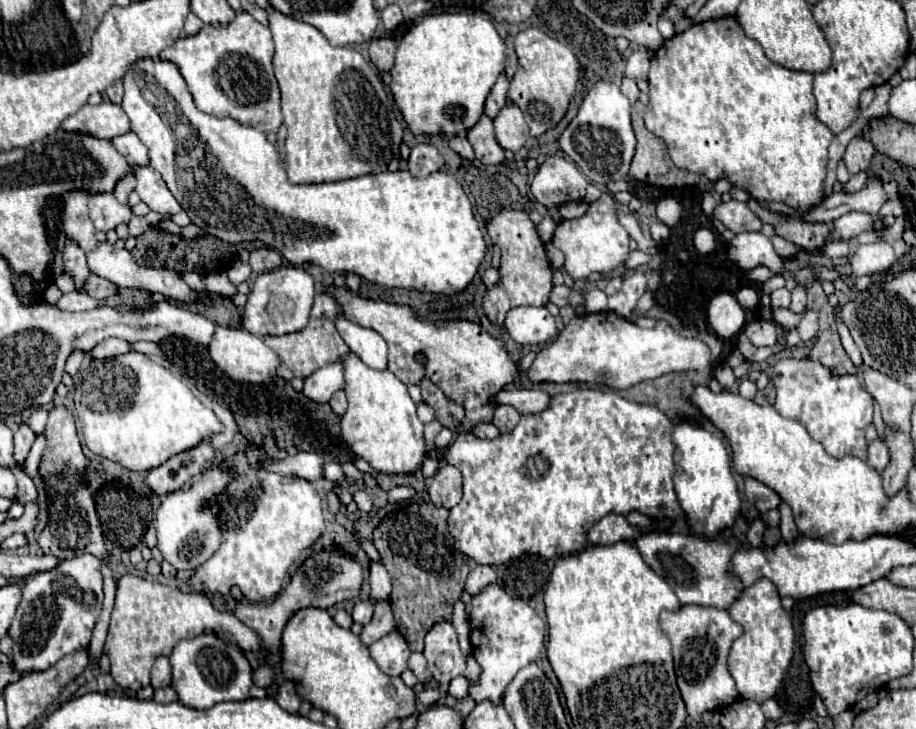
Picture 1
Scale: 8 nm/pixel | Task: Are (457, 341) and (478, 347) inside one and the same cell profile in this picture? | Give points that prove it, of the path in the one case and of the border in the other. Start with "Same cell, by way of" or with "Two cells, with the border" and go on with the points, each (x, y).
Same cell, by way of (467, 345)

